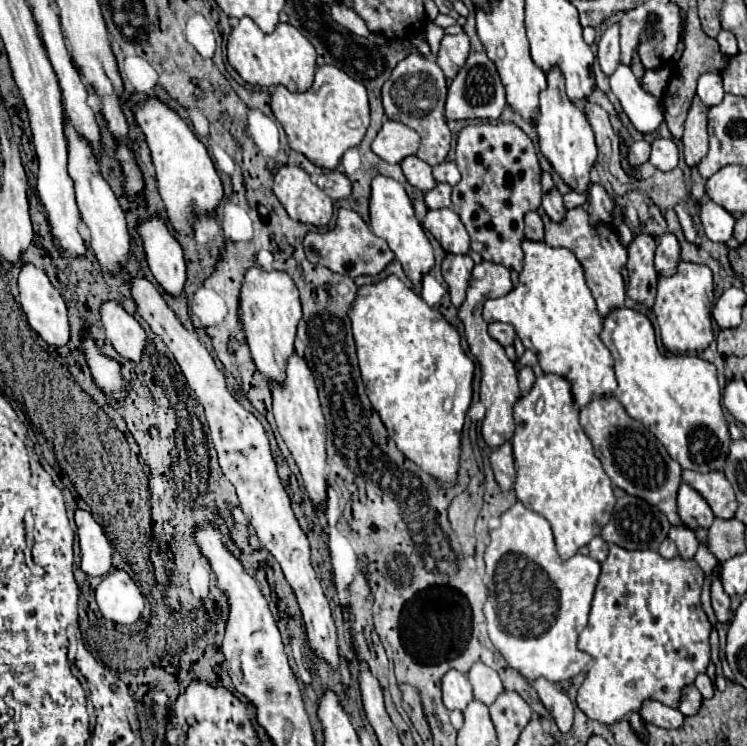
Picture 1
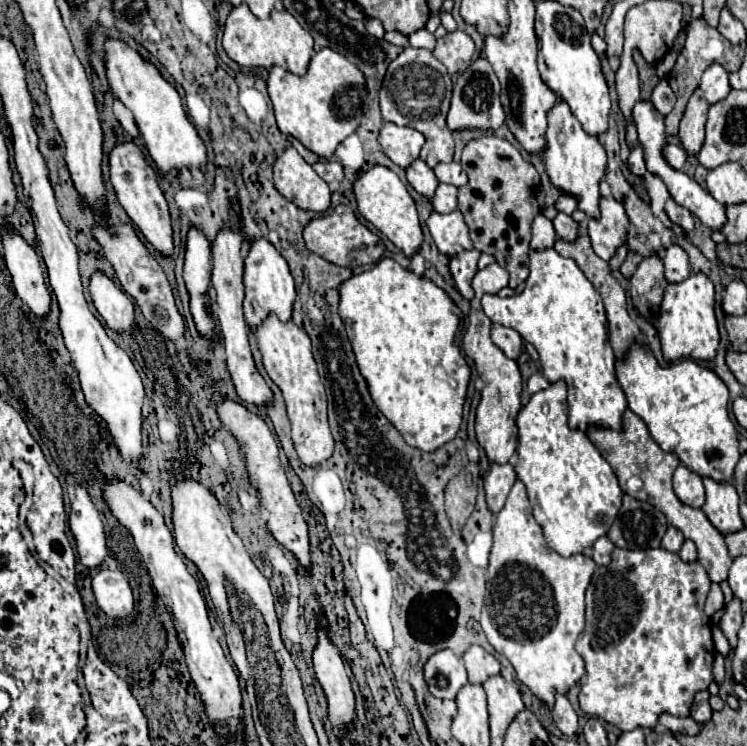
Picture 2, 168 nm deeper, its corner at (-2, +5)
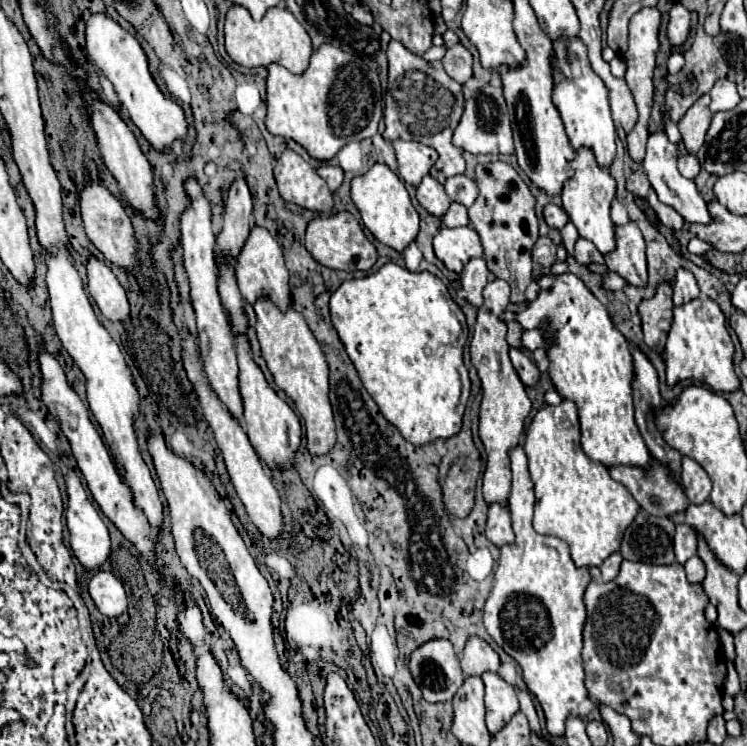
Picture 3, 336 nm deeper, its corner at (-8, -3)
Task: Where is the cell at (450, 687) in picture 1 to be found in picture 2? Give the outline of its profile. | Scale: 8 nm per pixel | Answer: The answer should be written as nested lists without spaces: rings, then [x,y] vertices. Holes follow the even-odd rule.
[[[451,649],[435,653],[431,661],[427,661],[425,681],[431,693],[439,699],[455,699],[461,687],[469,683],[463,661],[455,653],[451,653]]]

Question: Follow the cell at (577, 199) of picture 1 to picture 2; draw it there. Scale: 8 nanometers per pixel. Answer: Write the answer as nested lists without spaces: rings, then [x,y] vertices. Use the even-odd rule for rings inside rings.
[[[561,193],[561,197],[557,199],[555,207],[557,207],[557,211],[563,211],[563,213],[571,215],[571,213],[573,213],[573,211],[577,209],[577,199],[575,199],[573,195],[567,195],[567,193]]]

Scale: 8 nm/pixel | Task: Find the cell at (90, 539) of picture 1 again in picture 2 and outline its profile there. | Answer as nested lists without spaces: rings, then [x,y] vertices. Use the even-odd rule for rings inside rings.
[[[77,485],[77,497],[71,503],[69,511],[69,527],[77,541],[77,553],[85,567],[99,567],[109,549],[103,531],[103,523],[99,511],[91,503],[85,487]]]

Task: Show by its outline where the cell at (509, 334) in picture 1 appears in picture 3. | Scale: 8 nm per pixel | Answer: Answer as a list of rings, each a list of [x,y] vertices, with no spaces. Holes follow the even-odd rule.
[[[511,349],[511,363],[525,387],[533,387],[539,383],[539,369],[523,351]]]

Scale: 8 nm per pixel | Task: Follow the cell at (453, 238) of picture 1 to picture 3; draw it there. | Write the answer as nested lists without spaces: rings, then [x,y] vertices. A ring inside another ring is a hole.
[[[441,227],[433,239],[433,249],[435,255],[443,261],[443,265],[455,273],[461,273],[469,259],[483,255],[479,235],[469,227],[457,229]]]

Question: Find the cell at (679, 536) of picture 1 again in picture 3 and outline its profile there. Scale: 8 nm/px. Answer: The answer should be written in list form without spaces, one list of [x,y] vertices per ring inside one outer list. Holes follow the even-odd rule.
[[[695,555],[685,563],[685,573],[689,583],[701,583],[705,579],[705,563]]]

